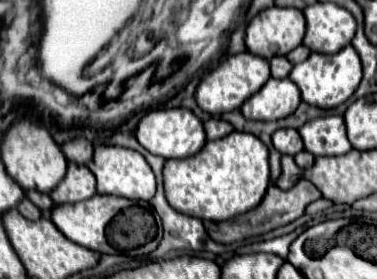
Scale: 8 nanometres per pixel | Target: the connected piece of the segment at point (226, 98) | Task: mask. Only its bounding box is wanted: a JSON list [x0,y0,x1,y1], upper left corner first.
[195,52,269,114]

